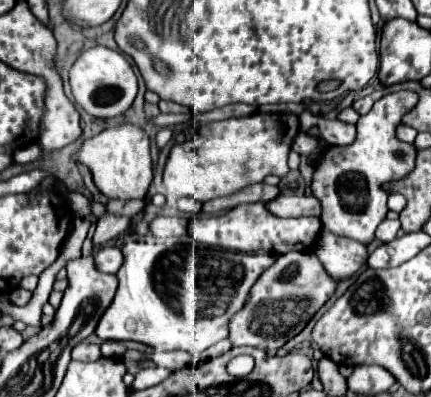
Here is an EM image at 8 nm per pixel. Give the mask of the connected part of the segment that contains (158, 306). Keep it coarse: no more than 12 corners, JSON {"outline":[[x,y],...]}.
{"outline":[[128,241],[94,333],[198,355],[278,257]]}

